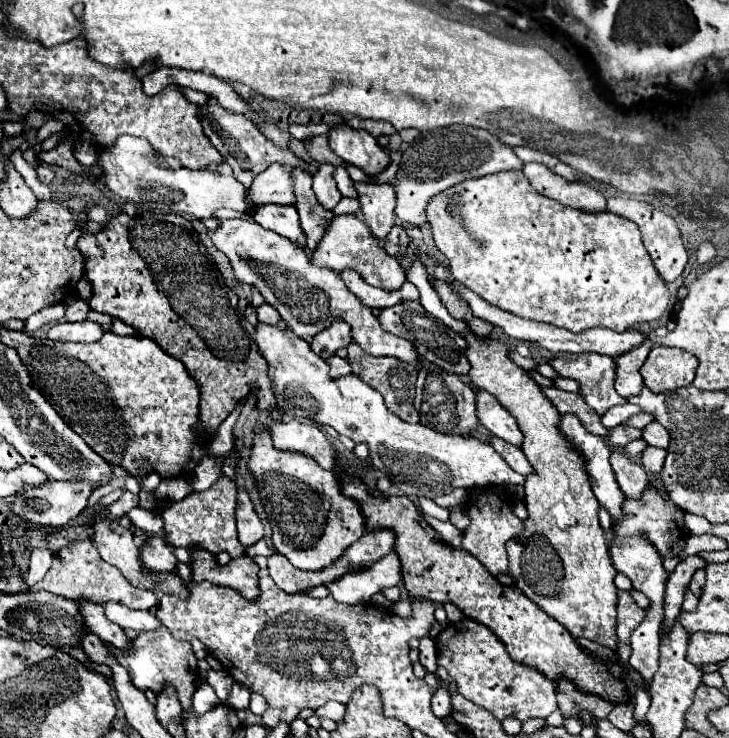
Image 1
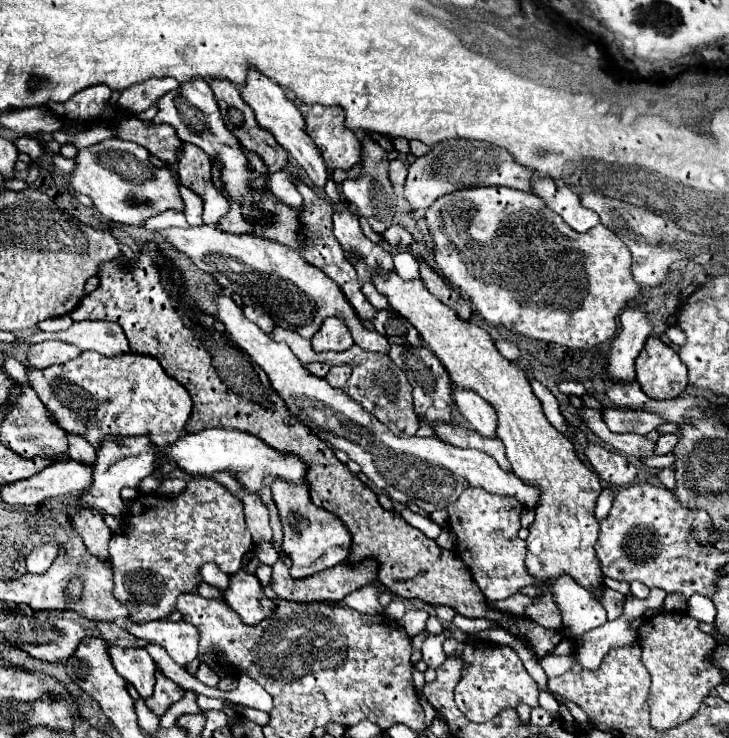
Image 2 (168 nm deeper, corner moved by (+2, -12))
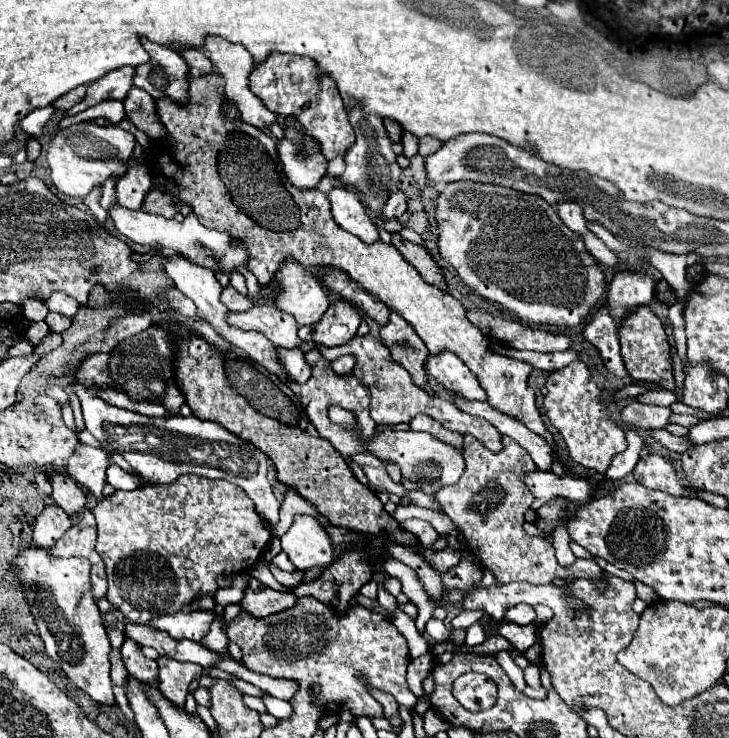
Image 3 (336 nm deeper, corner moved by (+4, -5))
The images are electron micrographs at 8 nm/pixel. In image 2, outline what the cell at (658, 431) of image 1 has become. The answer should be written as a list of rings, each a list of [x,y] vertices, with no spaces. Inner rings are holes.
[[[662,434],[658,438],[658,442],[656,442],[656,454],[668,454],[668,452],[672,452],[676,442],[678,442],[676,438],[678,436],[674,436],[674,434]]]

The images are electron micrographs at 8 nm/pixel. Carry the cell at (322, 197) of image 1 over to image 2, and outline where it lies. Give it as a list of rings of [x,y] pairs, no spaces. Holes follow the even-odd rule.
[[[248,68],[248,74],[246,74],[246,82],[244,86],[240,88],[240,96],[242,100],[254,110],[254,116],[256,116],[256,122],[260,128],[272,132],[272,136],[276,138],[276,142],[286,150],[290,152],[290,156],[300,164],[300,168],[304,168],[308,180],[314,184],[314,186],[320,186],[324,188],[326,184],[326,164],[318,152],[316,146],[312,146],[308,134],[304,132],[304,118],[300,116],[298,108],[294,106],[294,102],[286,96],[286,92],[272,80],[268,80],[264,74],[260,74],[256,68]]]

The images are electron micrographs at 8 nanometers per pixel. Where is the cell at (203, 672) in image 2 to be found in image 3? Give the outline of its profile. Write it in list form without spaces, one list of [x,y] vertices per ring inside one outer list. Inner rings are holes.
[[[158,657],[158,667],[160,667],[160,691],[178,707],[184,707],[190,683],[194,679],[204,677],[206,673],[202,665],[180,663],[168,657]]]

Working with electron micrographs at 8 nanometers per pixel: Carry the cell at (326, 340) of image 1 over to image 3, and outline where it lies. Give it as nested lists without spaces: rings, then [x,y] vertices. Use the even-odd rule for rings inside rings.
[[[334,301],[322,319],[314,325],[298,329],[300,339],[318,341],[326,347],[336,347],[348,343],[360,327],[360,313],[348,301]]]

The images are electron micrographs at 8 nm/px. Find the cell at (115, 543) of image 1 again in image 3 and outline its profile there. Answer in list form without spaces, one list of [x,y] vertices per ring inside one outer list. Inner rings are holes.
[[[56,473],[56,475],[50,479],[50,483],[52,483],[52,489],[54,489],[54,491],[52,491],[54,503],[60,505],[66,513],[70,513],[70,517],[86,509],[86,495],[84,495],[84,491],[76,485],[74,479]]]

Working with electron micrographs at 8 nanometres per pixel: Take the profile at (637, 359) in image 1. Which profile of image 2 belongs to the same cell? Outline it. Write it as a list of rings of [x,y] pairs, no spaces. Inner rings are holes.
[[[628,306],[620,312],[620,330],[618,334],[612,338],[612,348],[610,348],[610,356],[608,356],[608,374],[616,380],[634,380],[636,372],[634,372],[634,360],[640,354],[640,350],[644,348],[644,340],[652,334],[652,324],[648,318],[648,312],[644,306]]]

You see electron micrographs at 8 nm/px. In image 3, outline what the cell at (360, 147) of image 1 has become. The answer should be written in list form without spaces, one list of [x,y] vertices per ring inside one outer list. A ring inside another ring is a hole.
[[[272,53],[264,63],[254,67],[250,75],[250,89],[270,111],[280,115],[280,121],[284,121],[288,115],[298,117],[298,121],[304,125],[304,131],[320,143],[322,155],[328,161],[338,153],[344,155],[344,151],[354,143],[354,131],[348,123],[346,109],[334,81],[330,77],[322,77],[310,57]]]

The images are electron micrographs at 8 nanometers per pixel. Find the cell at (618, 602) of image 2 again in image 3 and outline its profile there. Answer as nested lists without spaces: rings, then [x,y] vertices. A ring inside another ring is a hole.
[[[464,437],[464,459],[466,471],[460,481],[452,487],[442,487],[436,495],[436,503],[442,511],[454,521],[456,529],[466,539],[466,549],[474,555],[474,561],[480,569],[490,569],[500,585],[526,581],[532,585],[546,585],[554,579],[578,577],[588,579],[598,585],[598,589],[606,587],[606,579],[602,577],[602,569],[592,559],[576,559],[572,567],[564,569],[558,565],[554,557],[554,547],[544,537],[530,537],[524,533],[524,513],[530,509],[534,497],[522,483],[522,475],[526,471],[534,471],[536,465],[514,439],[502,437],[504,449],[500,453],[492,453],[486,449],[476,437]]]

